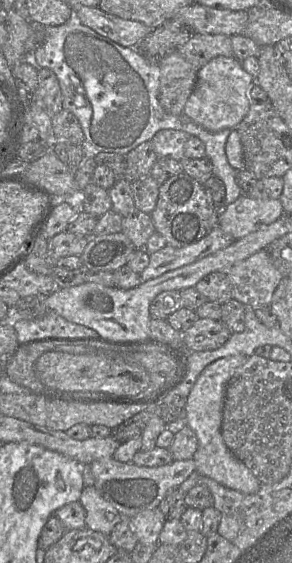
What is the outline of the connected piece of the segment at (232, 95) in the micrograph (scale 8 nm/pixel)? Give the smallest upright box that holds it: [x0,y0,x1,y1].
[183,56,254,132]

